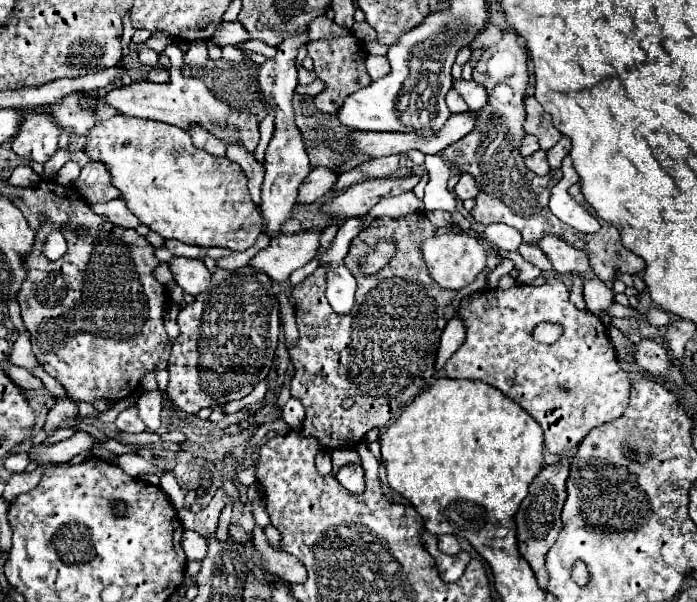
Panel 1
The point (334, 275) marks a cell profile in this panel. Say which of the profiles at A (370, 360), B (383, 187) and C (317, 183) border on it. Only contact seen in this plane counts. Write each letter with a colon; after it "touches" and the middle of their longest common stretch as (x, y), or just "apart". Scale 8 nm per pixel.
A: touches (327, 299)
B: touches (352, 217)
C: apart

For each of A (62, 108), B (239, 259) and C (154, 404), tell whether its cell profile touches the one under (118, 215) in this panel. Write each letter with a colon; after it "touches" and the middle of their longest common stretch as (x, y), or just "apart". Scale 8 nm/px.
A: apart
B: apart
C: apart

